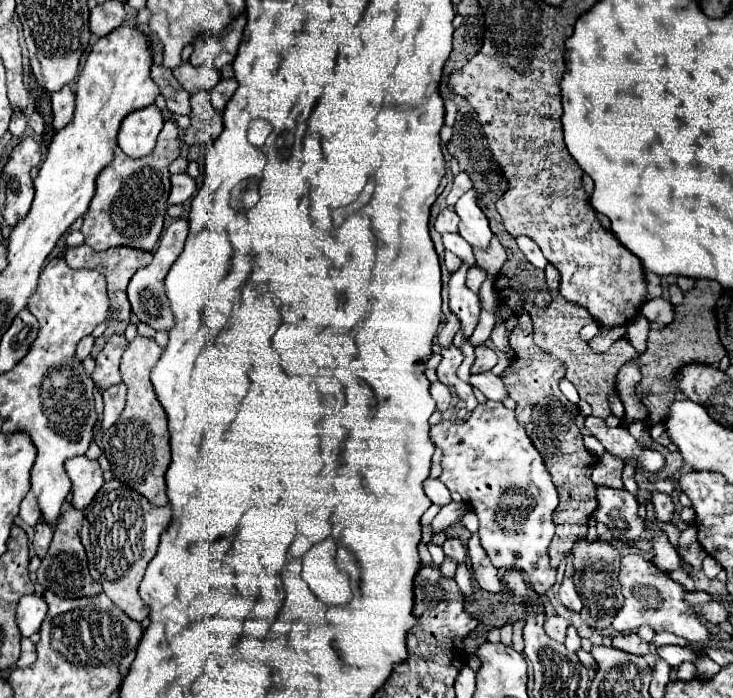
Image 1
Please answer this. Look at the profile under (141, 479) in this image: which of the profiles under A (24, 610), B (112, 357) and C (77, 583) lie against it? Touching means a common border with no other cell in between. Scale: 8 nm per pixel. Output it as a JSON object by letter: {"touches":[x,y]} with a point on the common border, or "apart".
{"A":"apart","B":{"touches":[119,362]},"C":"apart"}

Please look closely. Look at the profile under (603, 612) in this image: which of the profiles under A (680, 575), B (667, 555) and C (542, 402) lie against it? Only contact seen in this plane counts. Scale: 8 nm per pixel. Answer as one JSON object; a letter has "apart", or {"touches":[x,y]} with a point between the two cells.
{"A":"apart","B":"apart","C":{"touches":[576,543]}}

